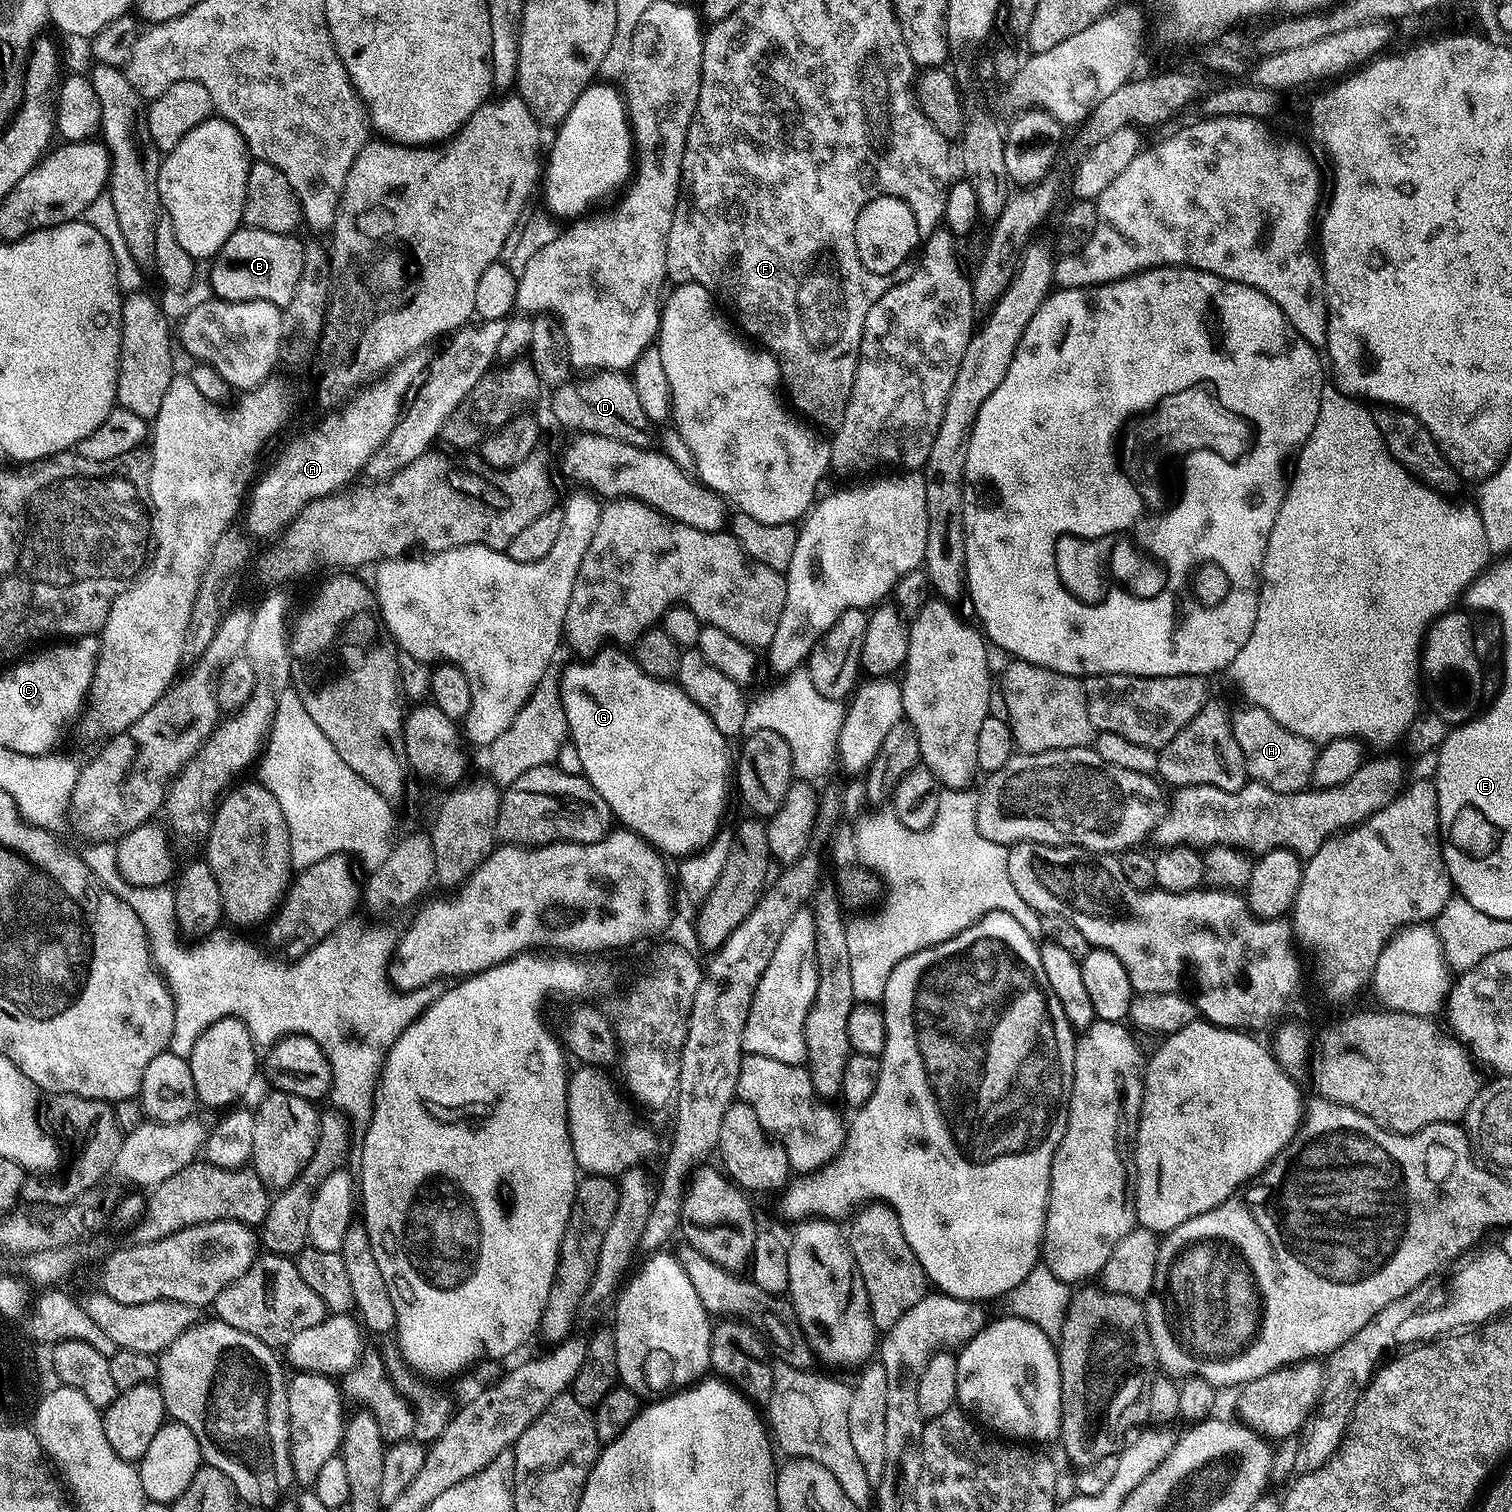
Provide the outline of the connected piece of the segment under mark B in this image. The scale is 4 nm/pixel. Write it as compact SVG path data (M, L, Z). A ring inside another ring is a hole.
M241 226L236 229L234 234L230 234L230 238L226 238L226 242L222 246L222 250L217 252L210 261L212 269L208 272L208 280L212 283L211 295L218 300L229 300L230 302L270 302L274 306L278 306L282 310L290 302L290 298L294 298L294 290L298 290L298 278L302 275L302 262L304 261L304 245L303 239L299 240L299 235L283 232L282 234L274 234L270 230L258 230L257 228L249 228Z

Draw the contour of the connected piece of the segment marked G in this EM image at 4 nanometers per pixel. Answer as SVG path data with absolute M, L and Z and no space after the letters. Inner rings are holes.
M605 646L591 658L581 659L579 661L581 664L572 662L565 668L560 688L561 702L565 708L565 721L568 723L570 743L578 750L579 761L582 762L582 774L588 779L590 786L594 786L594 790L598 790L598 794L602 794L602 798L606 798L606 806L610 806L613 817L619 823L621 820L624 823L621 825L627 831L637 832L643 840L647 840L653 848L661 853L667 854L669 857L672 855L678 856L677 858L685 858L707 847L722 828L720 819L723 818L724 807L728 804L728 788L730 792L729 741L720 733L718 726L714 726L714 722L710 722L710 718L706 718L706 714L701 708L680 689L679 684L667 680L654 679L653 676L646 674L637 666L635 659L629 653L627 656L624 652L627 651L621 650L616 646Z

